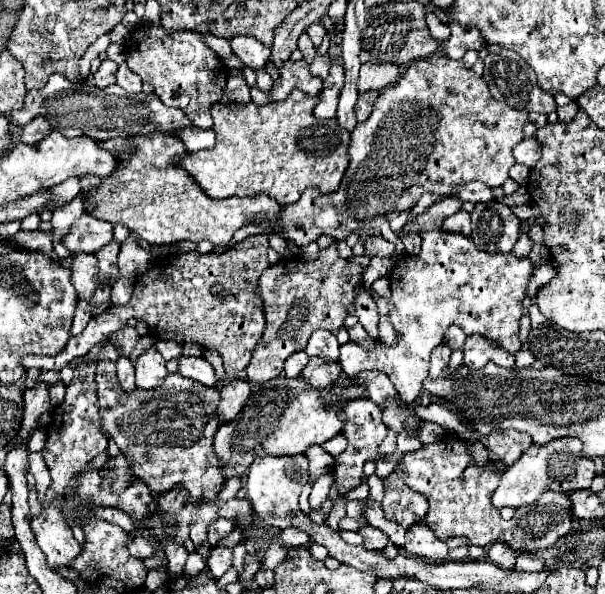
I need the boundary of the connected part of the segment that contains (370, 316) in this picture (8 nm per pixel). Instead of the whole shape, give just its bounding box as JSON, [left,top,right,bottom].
[356,290,380,342]

